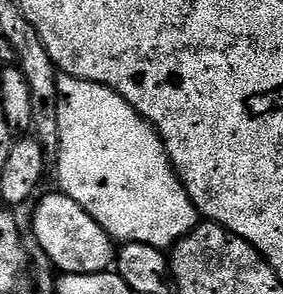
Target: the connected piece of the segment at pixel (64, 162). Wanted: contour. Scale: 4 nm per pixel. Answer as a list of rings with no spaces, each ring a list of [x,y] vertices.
[[[59,74],[58,108],[60,129],[56,158],[61,194],[72,197],[72,201],[83,207],[119,244],[139,243],[170,249],[185,235],[191,235],[200,222],[196,205],[174,172],[158,132],[139,115],[135,107],[128,105],[120,93],[102,83]]]

